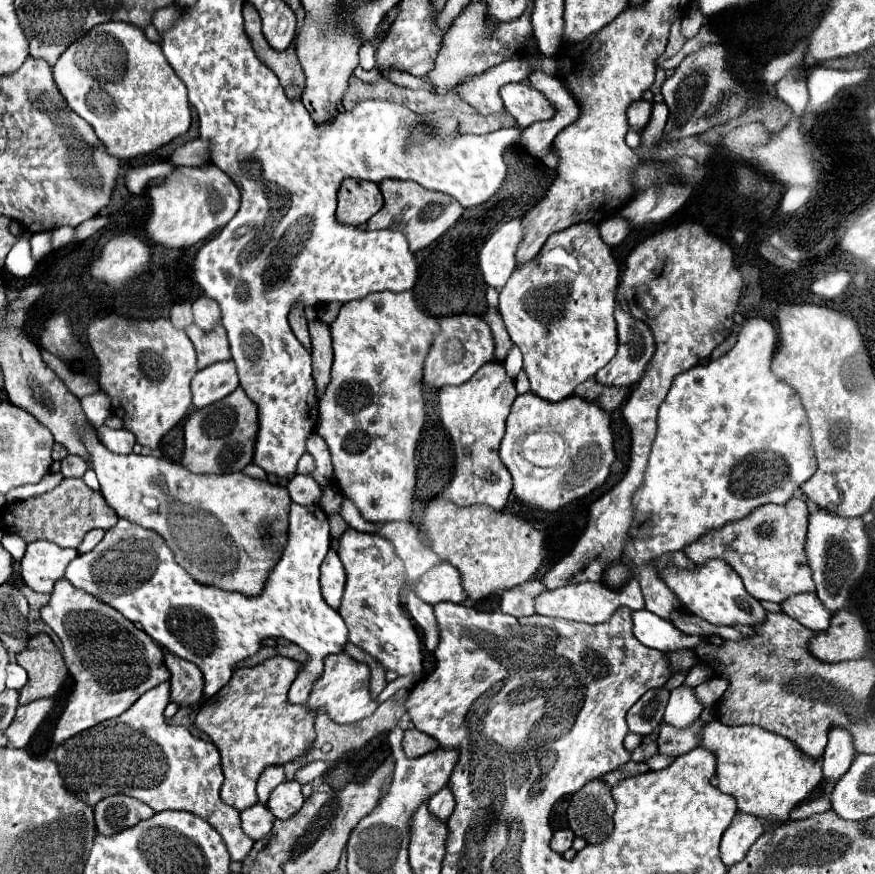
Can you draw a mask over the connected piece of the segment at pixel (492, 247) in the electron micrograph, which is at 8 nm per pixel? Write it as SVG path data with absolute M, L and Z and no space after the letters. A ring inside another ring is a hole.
M520 219L504 223L482 247L480 251L480 269L487 285L501 289L514 271L514 253L522 241Z

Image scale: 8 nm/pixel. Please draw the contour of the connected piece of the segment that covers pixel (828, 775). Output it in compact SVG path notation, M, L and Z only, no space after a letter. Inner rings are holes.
M832 725L828 733L828 745L824 749L824 779L834 785L852 765L856 757L854 739L848 729Z

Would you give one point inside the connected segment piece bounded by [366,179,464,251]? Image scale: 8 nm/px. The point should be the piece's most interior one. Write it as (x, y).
(406, 205)

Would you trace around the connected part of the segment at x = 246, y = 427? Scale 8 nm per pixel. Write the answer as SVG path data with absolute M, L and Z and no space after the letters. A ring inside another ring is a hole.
M238 387L234 393L208 407L192 411L184 421L184 453L180 465L192 473L220 475L236 473L252 461L256 443L256 405Z

